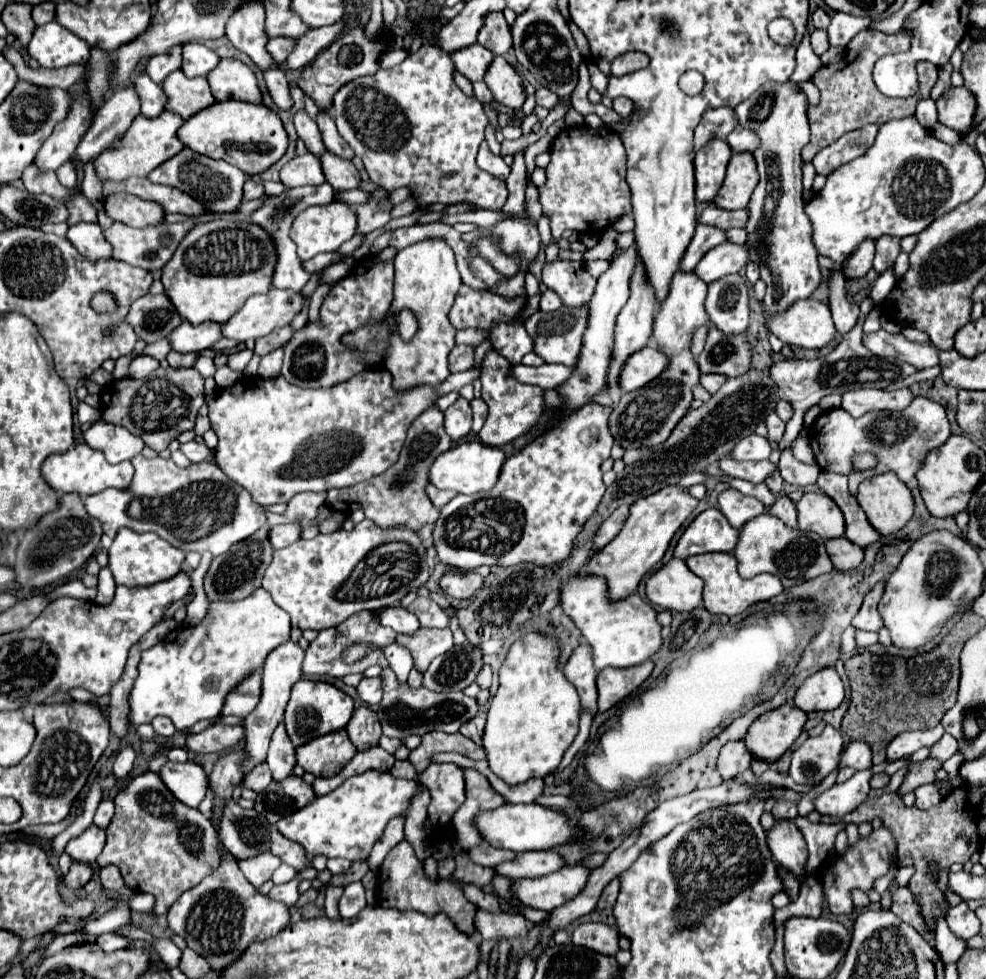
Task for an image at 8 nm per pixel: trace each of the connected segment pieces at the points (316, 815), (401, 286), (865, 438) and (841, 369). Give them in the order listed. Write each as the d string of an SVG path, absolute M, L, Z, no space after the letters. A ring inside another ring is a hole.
M367 770L345 780L333 792L315 798L303 810L297 810L291 816L279 820L279 832L305 846L307 860L325 854L327 858L347 858L351 862L367 860L373 844L383 836L387 822L397 816L405 816L411 804L411 798L419 794L423 788L417 780L401 780L391 772Z
M423 240L413 246L407 246L395 256L395 298L387 312L387 354L383 366L393 376L393 388L413 390L417 386L437 388L443 380L449 378L449 362L447 356L455 346L455 326L447 318L451 310L451 302L455 302L455 294L461 286L461 278L455 266L453 250L443 240ZM401 310L411 310L417 318L419 330L417 334L405 342L397 332L395 316Z
M915 398L905 410L877 410L871 414L863 414L861 418L853 418L841 408L825 410L811 426L809 426L809 442L817 464L821 470L845 474L849 478L851 494L857 494L857 486L861 480L871 478L875 474L895 472L899 480L911 482L915 472L923 466L925 454L937 446L941 446L951 436L945 408L929 398ZM871 452L877 458L877 464L871 470L857 470L853 466L853 458L857 454Z
M866 297L859 305L860 316L855 326L855 330L847 332L841 342L837 344L837 348L833 352L829 352L827 356L815 358L815 360L781 360L775 362L771 368L771 378L775 380L775 384L779 386L779 396L787 402L793 404L795 414L793 418L787 422L787 432L783 442L779 444L779 448L783 450L785 446L789 446L799 430L801 430L801 420L807 408L815 406L823 396L827 394L843 394L845 388L847 390L857 390L857 388L887 388L891 382L895 380L903 380L911 374L917 372L915 366L907 364L907 362L899 362L895 358L879 358L869 354L867 350L863 350L863 320L869 314L869 310L873 309L873 302L869 297ZM865 354L865 356L863 356Z

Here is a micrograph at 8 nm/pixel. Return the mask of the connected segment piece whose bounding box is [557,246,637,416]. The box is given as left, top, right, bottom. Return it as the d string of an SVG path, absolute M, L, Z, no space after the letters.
M631 246L631 248L623 250L617 258L613 258L609 270L597 278L597 288L589 302L589 324L585 330L579 362L575 366L573 376L563 386L557 388L567 398L567 408L563 410L563 416L581 408L583 404L587 404L591 400L591 396L595 396L599 390L607 388L607 370L609 370L609 360L611 360L611 352L613 352L615 318L629 298L629 284L631 284L631 274L633 274L635 264L637 264L637 254L635 254L635 248Z

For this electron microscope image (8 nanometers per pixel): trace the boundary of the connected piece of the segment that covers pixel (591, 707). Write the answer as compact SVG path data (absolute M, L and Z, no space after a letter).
M581 644L575 648L571 658L563 666L563 674L579 692L581 710L589 710L591 716L595 716L597 714L597 688L595 688L597 670L593 666L591 648L587 644Z

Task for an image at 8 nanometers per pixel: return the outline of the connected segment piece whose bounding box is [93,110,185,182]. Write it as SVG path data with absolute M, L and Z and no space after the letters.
M163 112L155 118L145 118L137 116L135 122L131 122L129 130L123 134L119 144L115 148L107 148L95 162L95 172L99 180L113 180L113 182L123 182L131 176L147 176L151 170L155 170L159 164L169 160L171 156L179 154L185 146L177 138L177 128L183 124L183 118L171 112Z

